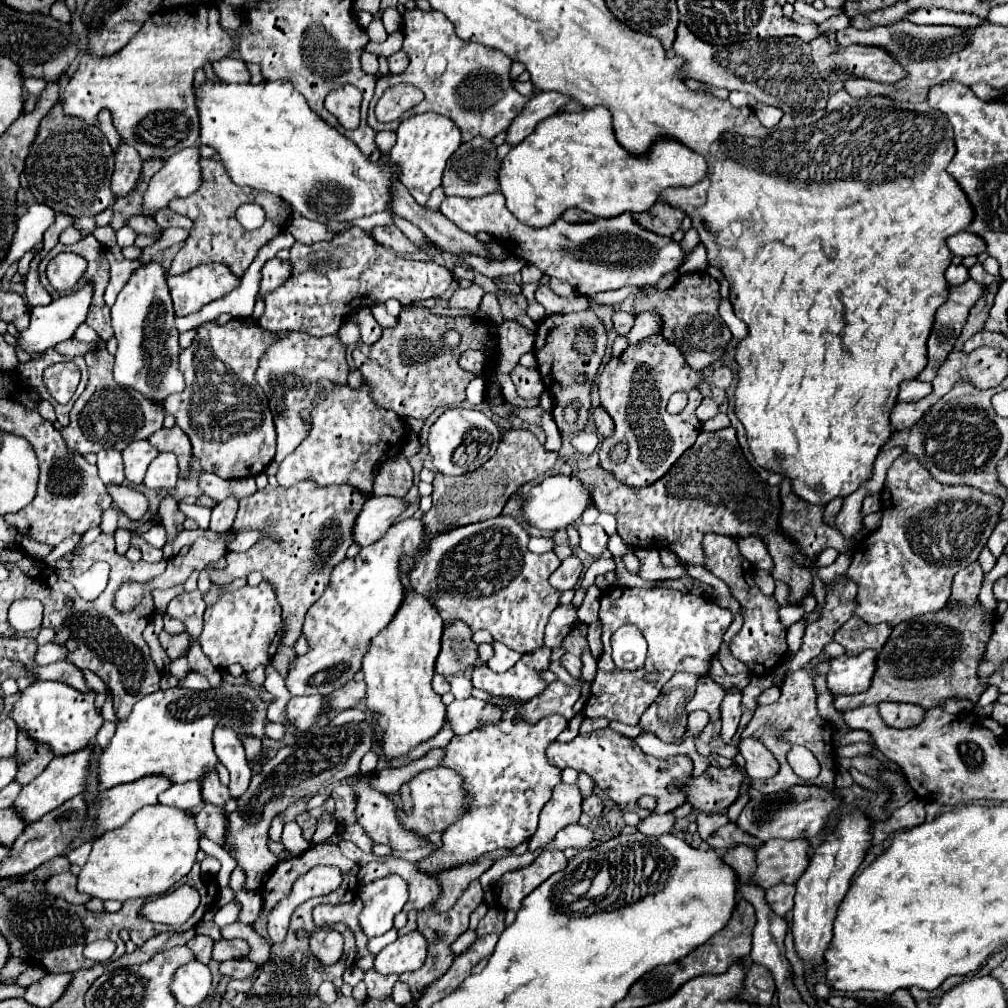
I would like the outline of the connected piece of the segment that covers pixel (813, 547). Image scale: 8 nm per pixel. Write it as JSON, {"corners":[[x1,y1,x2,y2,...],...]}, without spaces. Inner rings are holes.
{"corners":[[790,481,780,485,780,497,784,499,784,531,800,539,800,547,808,551,810,559,816,559,828,547,838,553,850,553,850,545,846,545,844,537,822,521,824,507,800,499,792,491]]}

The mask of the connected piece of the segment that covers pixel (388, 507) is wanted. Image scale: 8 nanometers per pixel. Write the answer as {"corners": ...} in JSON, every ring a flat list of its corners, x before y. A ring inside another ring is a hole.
{"corners":[[370,497,356,519,354,541,362,547,376,543,396,523,396,519,406,511,406,507,408,501,402,497]]}

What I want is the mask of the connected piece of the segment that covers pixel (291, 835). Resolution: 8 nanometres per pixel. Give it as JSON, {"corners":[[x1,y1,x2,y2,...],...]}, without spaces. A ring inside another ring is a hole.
{"corners":[[294,821,284,825,282,843,284,843,286,851,288,851,292,857,294,857,294,855,300,855,300,853,304,853,304,851,310,847,310,843,304,839,304,835,302,835,300,827,298,827]]}

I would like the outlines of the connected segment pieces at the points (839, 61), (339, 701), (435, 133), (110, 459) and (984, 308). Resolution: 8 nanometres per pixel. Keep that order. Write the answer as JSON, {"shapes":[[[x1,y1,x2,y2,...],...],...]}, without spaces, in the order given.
{"shapes":[[[826,37,810,41,812,59,820,73,828,69,838,69,856,77,874,79,880,83,898,83,906,77,906,69,882,47,866,45,848,45,840,51,834,51]],[[348,681,344,687,340,687,340,691,334,691,332,695,328,695,328,707,332,709,352,709,356,707,364,697,366,697,366,683,364,681]],[[422,113,422,115,412,115,412,117,404,119,400,123,396,135,398,135,398,139,390,151,390,159,394,163,398,163,398,167,400,167,398,175,400,175,402,185,412,193,412,197,420,205,426,205,430,193,442,183,444,167,446,167,450,155,460,147,462,133,452,119,448,119,444,115,436,115,436,113]],[[104,449,98,453,98,475,104,483,122,483,124,481,124,463,122,453,116,449]],[[998,283,988,285,988,291,986,291,984,299,980,299,980,303,976,303,976,307,972,307,972,311,970,311,970,315,968,315,968,321,966,321,966,325,964,325,964,331,962,331,962,335,958,337,956,345,954,345,954,351,962,351,964,341,984,329,984,323,986,323,986,319,988,319,988,311,990,311,990,305,992,305,992,301,994,301,996,291,998,291]]]}

